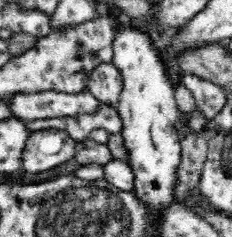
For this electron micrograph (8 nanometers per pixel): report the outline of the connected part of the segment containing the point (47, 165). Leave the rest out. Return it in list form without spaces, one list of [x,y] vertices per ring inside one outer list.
[[[49,128],[32,132],[22,152],[22,168],[33,173],[54,169],[74,158],[75,144],[64,130]]]

